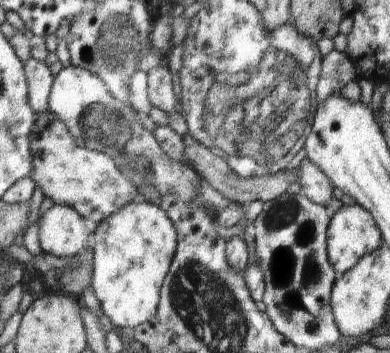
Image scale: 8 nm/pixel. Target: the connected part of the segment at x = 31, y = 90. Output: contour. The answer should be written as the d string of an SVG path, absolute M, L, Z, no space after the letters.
M31 57L24 64L24 73L28 86L28 103L32 111L35 114L46 112L55 76L45 62L39 62Z

